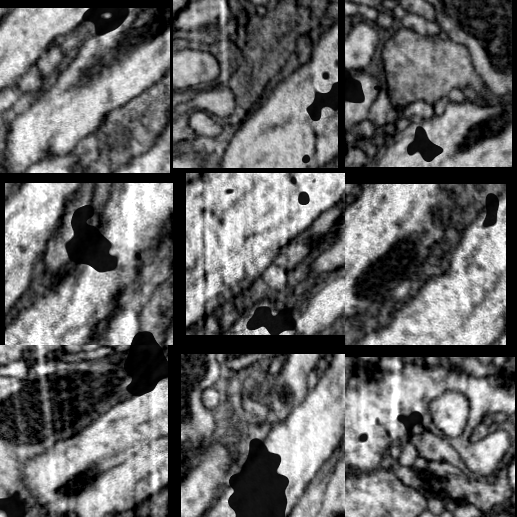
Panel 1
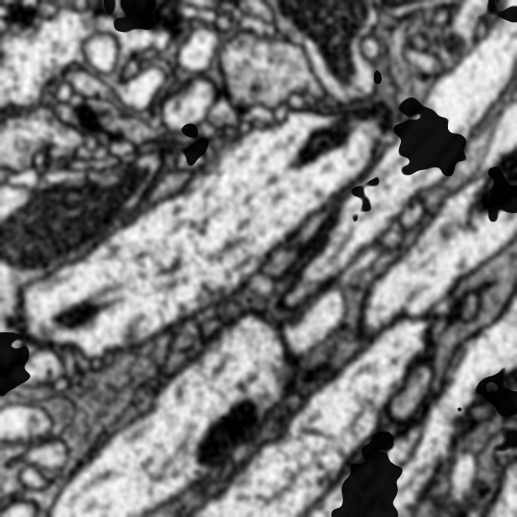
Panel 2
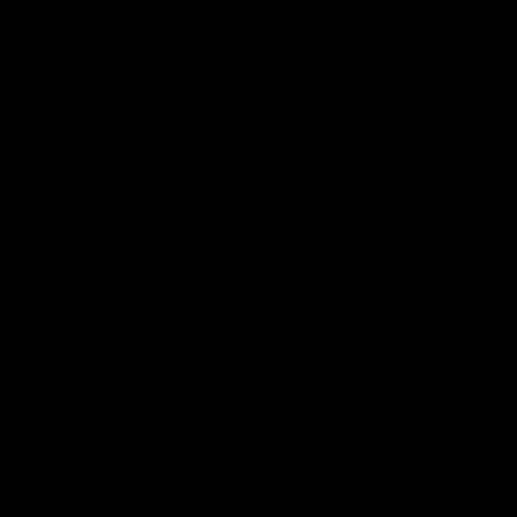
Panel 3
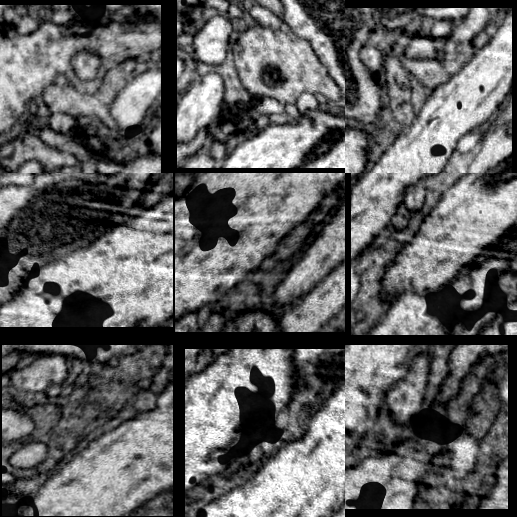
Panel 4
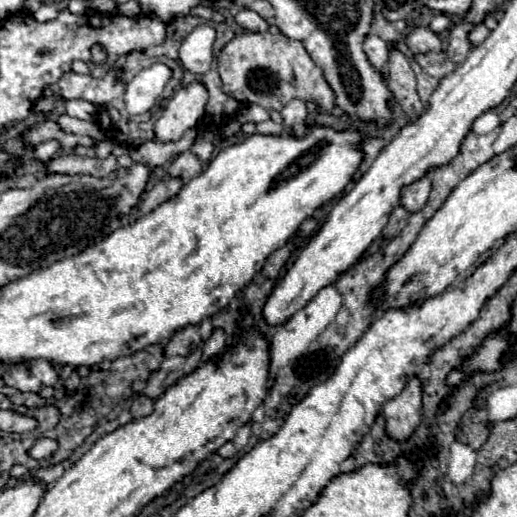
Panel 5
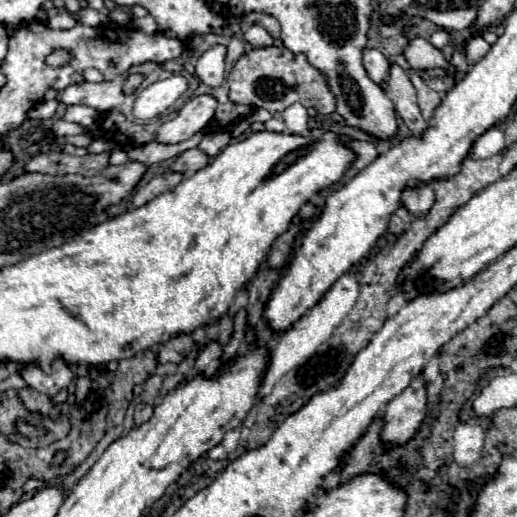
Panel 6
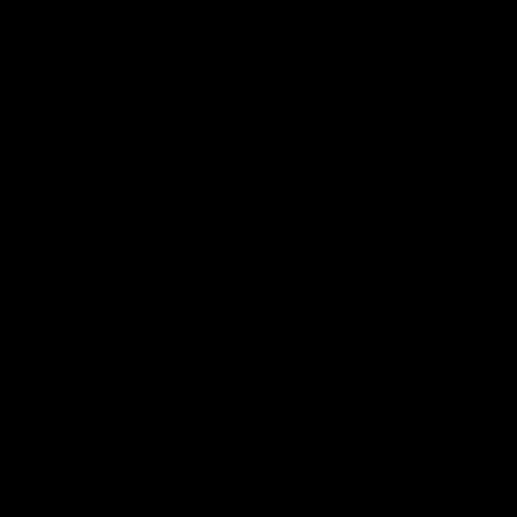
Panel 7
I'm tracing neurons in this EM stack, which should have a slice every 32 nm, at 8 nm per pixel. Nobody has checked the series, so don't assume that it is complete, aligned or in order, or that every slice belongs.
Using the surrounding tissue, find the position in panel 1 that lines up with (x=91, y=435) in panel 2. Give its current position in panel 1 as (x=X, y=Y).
(x=257, y=84)

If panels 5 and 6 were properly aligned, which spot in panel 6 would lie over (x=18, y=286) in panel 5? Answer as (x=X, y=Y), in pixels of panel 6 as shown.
(x=16, y=273)

